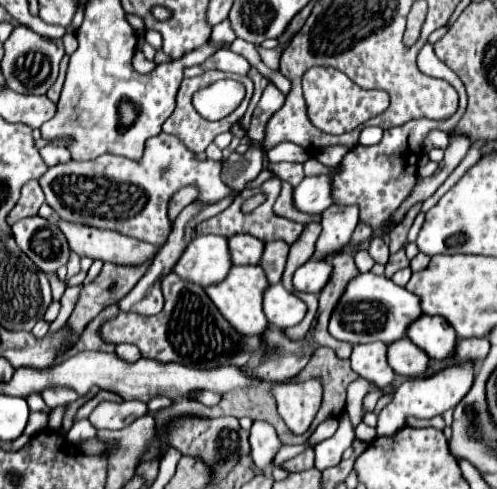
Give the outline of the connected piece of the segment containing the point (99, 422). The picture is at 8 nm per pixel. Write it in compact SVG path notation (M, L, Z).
M130 399L122 403L104 401L94 409L94 427L96 429L124 429L146 413L150 413L148 405L138 399Z

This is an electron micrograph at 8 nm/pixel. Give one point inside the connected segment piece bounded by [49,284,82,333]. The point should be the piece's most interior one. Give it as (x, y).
(69, 298)

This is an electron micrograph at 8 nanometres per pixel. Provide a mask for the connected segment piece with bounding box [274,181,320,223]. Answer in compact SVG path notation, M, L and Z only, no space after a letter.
M282 181L282 191L274 203L274 213L298 223L310 223L310 221L320 221L320 215L304 215L300 211L294 211L292 207L292 185Z

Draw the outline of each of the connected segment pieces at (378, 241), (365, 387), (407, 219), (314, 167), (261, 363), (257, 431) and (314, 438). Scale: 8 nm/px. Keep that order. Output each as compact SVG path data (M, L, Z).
M376 237L376 239L372 239L370 241L370 247L368 247L368 253L370 253L370 257L376 261L376 263L386 263L388 261L388 245L382 241L382 237Z
M366 379L354 381L347 389L346 412L349 414L352 427L357 427L362 422L362 397L370 391L370 385Z
M416 203L416 205L404 215L404 221L390 231L390 253L396 253L398 249L402 249L402 247L406 245L408 231L410 231L410 227L412 227L412 223L414 223L414 217L420 213L420 207L422 207L422 203Z
M311 157L303 163L305 176L315 176L320 174L328 174L336 170L336 167L327 167L320 163L316 157Z
M340 253L332 257L332 279L320 293L320 307L316 313L316 319L308 331L308 335L298 341L284 339L282 331L278 327L268 329L268 335L260 339L240 339L232 327L228 327L228 321L220 315L216 305L210 301L206 291L196 285L180 279L176 273L170 273L162 281L162 293L164 293L164 309L154 317L144 317L136 313L118 313L112 321L108 321L102 327L102 337L110 343L132 343L142 351L142 357L160 359L160 361L178 361L188 363L194 367L214 367L216 363L236 363L238 367L248 367L248 371L256 371L256 375L268 375L268 379L292 379L296 377L306 363L310 361L312 353L318 347L330 347L334 353L342 359L348 359L352 353L352 345L334 339L328 333L328 321L330 315L344 295L346 285L360 275L358 267L354 265L354 259L350 253Z
M254 423L250 429L250 447L252 447L252 459L256 467L266 469L268 465L272 465L276 453L282 447L282 441L272 425Z
M330 418L322 422L311 435L310 439L305 443L307 447L315 446L324 439L331 437L339 426L337 418Z

